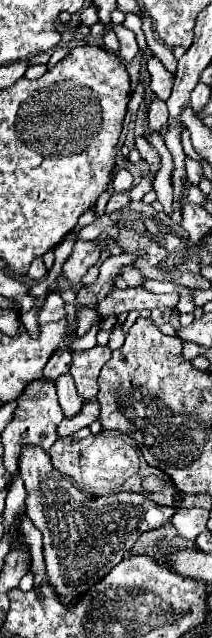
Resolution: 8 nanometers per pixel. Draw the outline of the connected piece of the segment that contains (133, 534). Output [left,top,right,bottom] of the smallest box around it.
[18,445,176,603]

